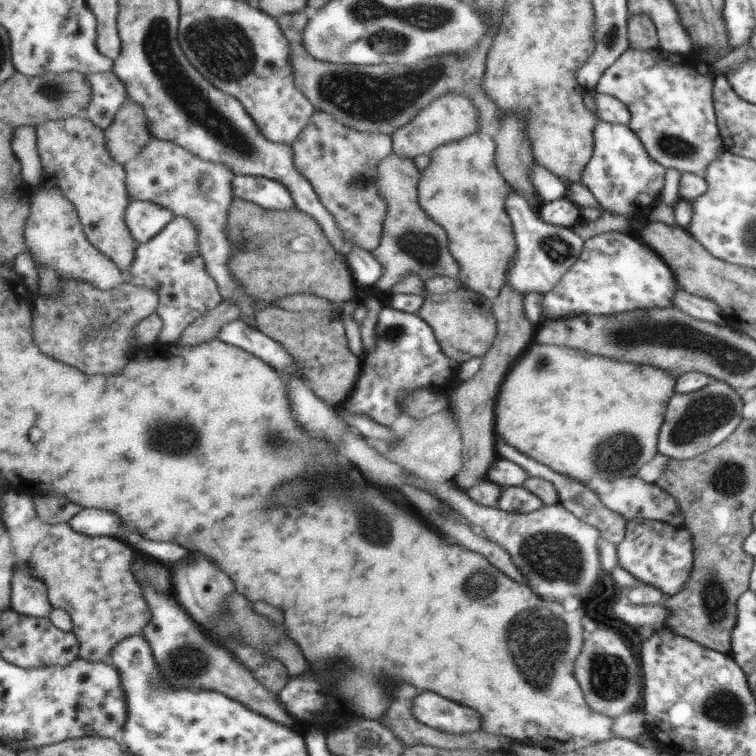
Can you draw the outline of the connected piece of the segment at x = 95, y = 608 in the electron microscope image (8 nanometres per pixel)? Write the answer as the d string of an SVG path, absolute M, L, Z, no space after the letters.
M70 523L52 525L46 538L41 541L30 558L33 573L44 579L49 586L52 604L66 610L74 625L74 632L81 642L81 658L93 663L103 663L114 656L115 648L127 638L144 635L155 614L148 606L143 586L134 578L132 570L136 550L119 538L87 535L78 532Z

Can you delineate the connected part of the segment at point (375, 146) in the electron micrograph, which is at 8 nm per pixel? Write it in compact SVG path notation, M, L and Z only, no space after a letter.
M314 108L314 116L300 136L291 144L294 149L296 168L314 186L319 199L335 218L345 246L354 251L356 247L364 247L370 252L379 245L383 231L383 222L387 215L387 202L379 195L375 181L377 170L383 158L394 152L394 141L390 135L381 132L364 132L342 124L333 114Z

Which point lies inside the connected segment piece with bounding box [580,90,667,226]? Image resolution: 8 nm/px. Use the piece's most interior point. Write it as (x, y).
(624, 178)

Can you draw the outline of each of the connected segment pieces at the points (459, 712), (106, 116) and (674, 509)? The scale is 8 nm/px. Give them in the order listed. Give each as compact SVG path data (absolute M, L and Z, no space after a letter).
M424 692L414 700L416 720L445 733L462 734L482 731L482 718L476 710L460 706L438 694Z
M114 71L88 75L95 96L85 115L104 132L116 120L117 114L130 98L128 87L122 77Z
M637 476L618 477L611 482L611 492L598 496L608 508L625 519L648 519L678 526L684 524L685 518L676 499L656 483L644 482Z

